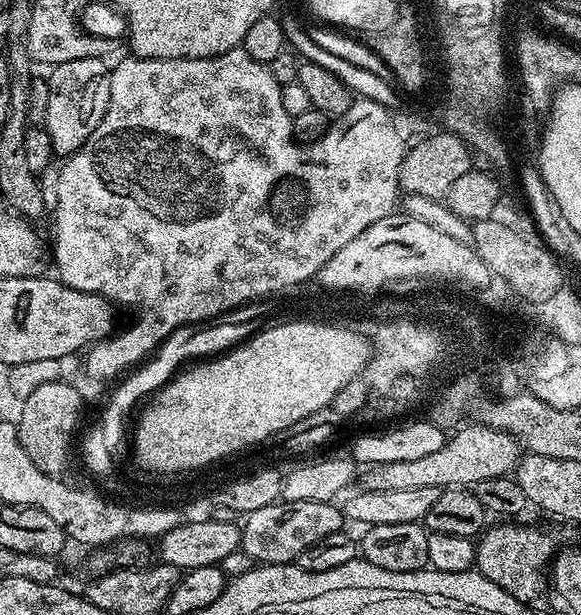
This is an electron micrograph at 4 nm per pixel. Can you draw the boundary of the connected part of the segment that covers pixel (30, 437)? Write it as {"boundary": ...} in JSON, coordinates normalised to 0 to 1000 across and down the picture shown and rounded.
{"boundary":[[[98,618],[64,629],[59,639],[43,646],[38,678],[28,683],[31,711],[55,751],[81,774],[95,777],[120,754],[120,727],[131,722],[127,701],[141,683],[141,644],[126,631],[126,623]]]}

